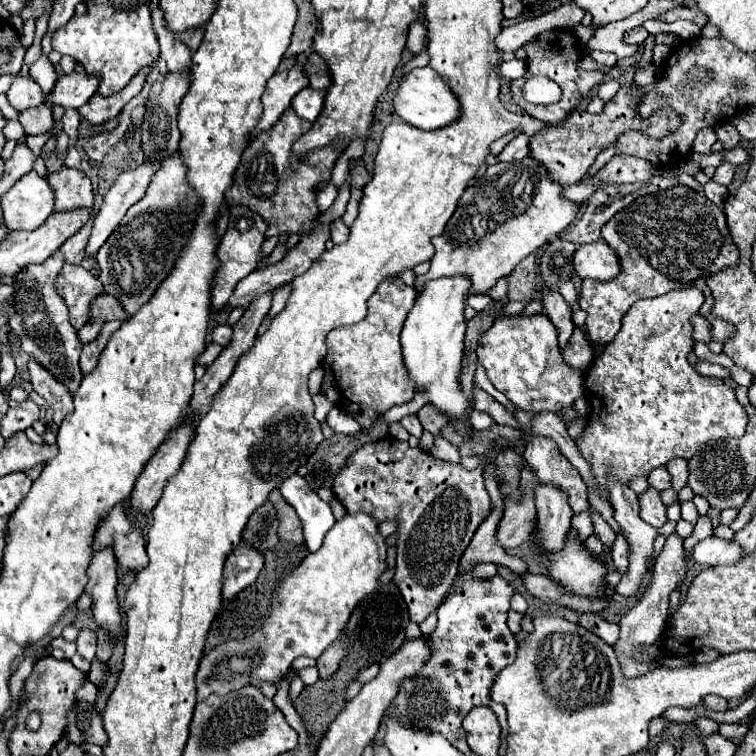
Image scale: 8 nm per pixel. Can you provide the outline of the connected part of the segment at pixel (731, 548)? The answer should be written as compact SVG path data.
M718 537L700 541L692 551L692 559L702 567L736 565L736 561L742 561L744 557L746 553L744 549L740 549L740 545L736 545L736 541L724 541Z

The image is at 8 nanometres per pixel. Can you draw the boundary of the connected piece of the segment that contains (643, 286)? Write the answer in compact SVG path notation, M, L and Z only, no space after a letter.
M676 185L666 191L638 197L632 205L628 205L628 209L622 209L604 225L602 237L616 249L622 271L610 281L583 280L578 303L580 309L588 313L584 329L594 345L606 345L616 337L622 327L624 313L638 299L664 295L672 289L684 287L698 287L704 293L706 301L702 305L702 317L712 323L712 339L724 343L732 335L734 327L710 313L714 299L706 287L706 279L722 269L736 267L740 251L730 237L724 211L708 201L702 189Z

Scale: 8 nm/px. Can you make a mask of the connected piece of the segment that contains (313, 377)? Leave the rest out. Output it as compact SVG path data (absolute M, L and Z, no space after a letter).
M318 367L318 369L314 369L314 371L310 373L308 378L308 388L312 396L320 393L324 375L325 372L322 367Z

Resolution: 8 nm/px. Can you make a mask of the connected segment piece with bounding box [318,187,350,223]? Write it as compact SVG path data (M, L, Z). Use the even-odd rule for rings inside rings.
M340 187L340 191L338 191L338 197L336 197L334 205L332 205L332 207L330 207L326 213L322 213L318 221L320 221L320 223L328 223L330 219L334 219L334 217L340 217L340 215L346 211L348 197L350 197L350 189L346 189L346 187Z

